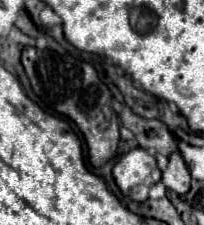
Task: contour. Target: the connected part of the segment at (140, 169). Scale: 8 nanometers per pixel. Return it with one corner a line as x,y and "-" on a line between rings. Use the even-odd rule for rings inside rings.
133,148
113,166
113,178
119,190
135,202
145,202
151,186
161,180
162,172
155,158
143,150

